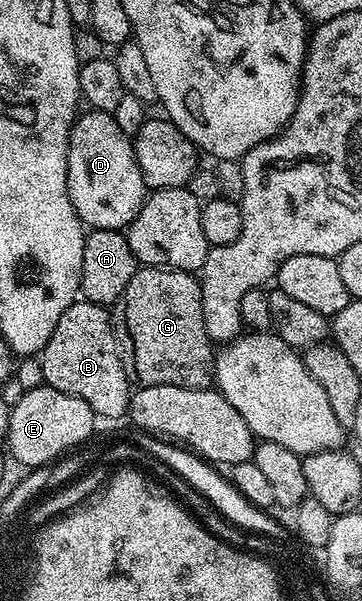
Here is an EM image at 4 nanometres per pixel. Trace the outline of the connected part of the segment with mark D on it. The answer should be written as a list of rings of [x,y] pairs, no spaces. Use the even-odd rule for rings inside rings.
[[[94,109],[86,110],[78,114],[77,118],[73,120],[73,128],[69,134],[69,148],[67,149],[67,193],[71,197],[71,205],[75,209],[75,213],[81,219],[82,224],[86,228],[94,231],[121,231],[128,228],[130,221],[139,213],[139,209],[144,205],[147,198],[147,188],[145,185],[145,178],[139,169],[139,161],[135,157],[135,149],[133,148],[133,140],[127,133],[123,133],[123,129],[119,129],[119,125],[113,119],[112,114],[101,112]]]

